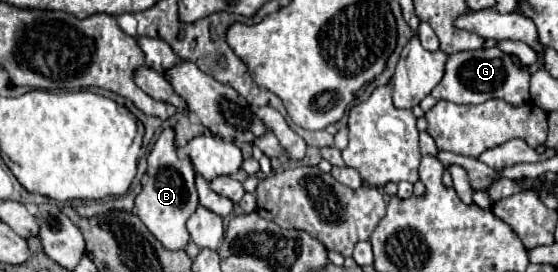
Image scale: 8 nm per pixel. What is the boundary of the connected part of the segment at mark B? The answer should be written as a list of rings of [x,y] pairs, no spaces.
[[[165,129],[157,139],[153,151],[149,153],[149,169],[147,181],[141,193],[135,199],[137,217],[145,223],[145,227],[153,233],[153,237],[169,251],[179,251],[189,245],[189,233],[185,229],[187,219],[199,205],[197,191],[195,191],[195,171],[189,159],[181,159],[173,145],[175,133],[173,129]]]

